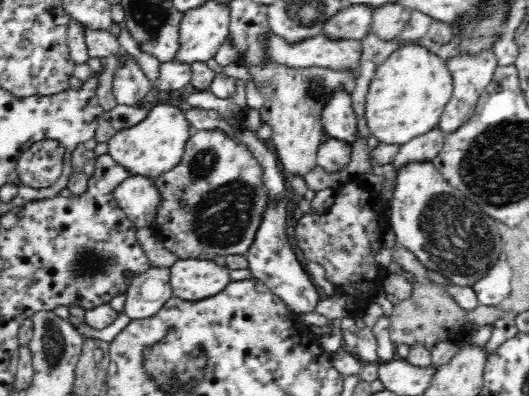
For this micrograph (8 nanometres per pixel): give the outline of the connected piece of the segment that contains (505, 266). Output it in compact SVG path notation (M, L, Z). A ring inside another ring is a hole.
M505 254L501 255L501 260L489 271L489 274L478 280L472 288L477 294L478 302L480 305L496 306L500 304L502 300L506 300L510 294L512 294L512 268L505 258Z

